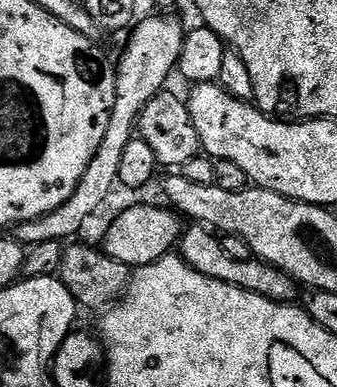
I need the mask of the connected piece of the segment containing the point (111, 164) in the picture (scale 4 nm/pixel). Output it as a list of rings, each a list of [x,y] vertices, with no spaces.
[[[174,16],[162,17],[166,18],[146,18],[143,22],[141,19],[129,31],[130,43],[123,48],[122,59],[117,59],[116,62],[116,100],[108,132],[104,134],[104,140],[96,150],[96,156],[86,169],[76,192],[65,204],[56,208],[53,214],[45,214],[31,222],[17,223],[16,237],[23,246],[29,248],[41,242],[65,243],[73,239],[83,227],[83,221],[103,203],[108,192],[118,185],[120,163],[128,144],[136,137],[138,118],[147,104],[158,94],[163,93],[165,86],[162,85],[169,80],[170,73],[172,75],[175,73],[188,33],[187,27],[182,27],[176,19],[170,18]]]

